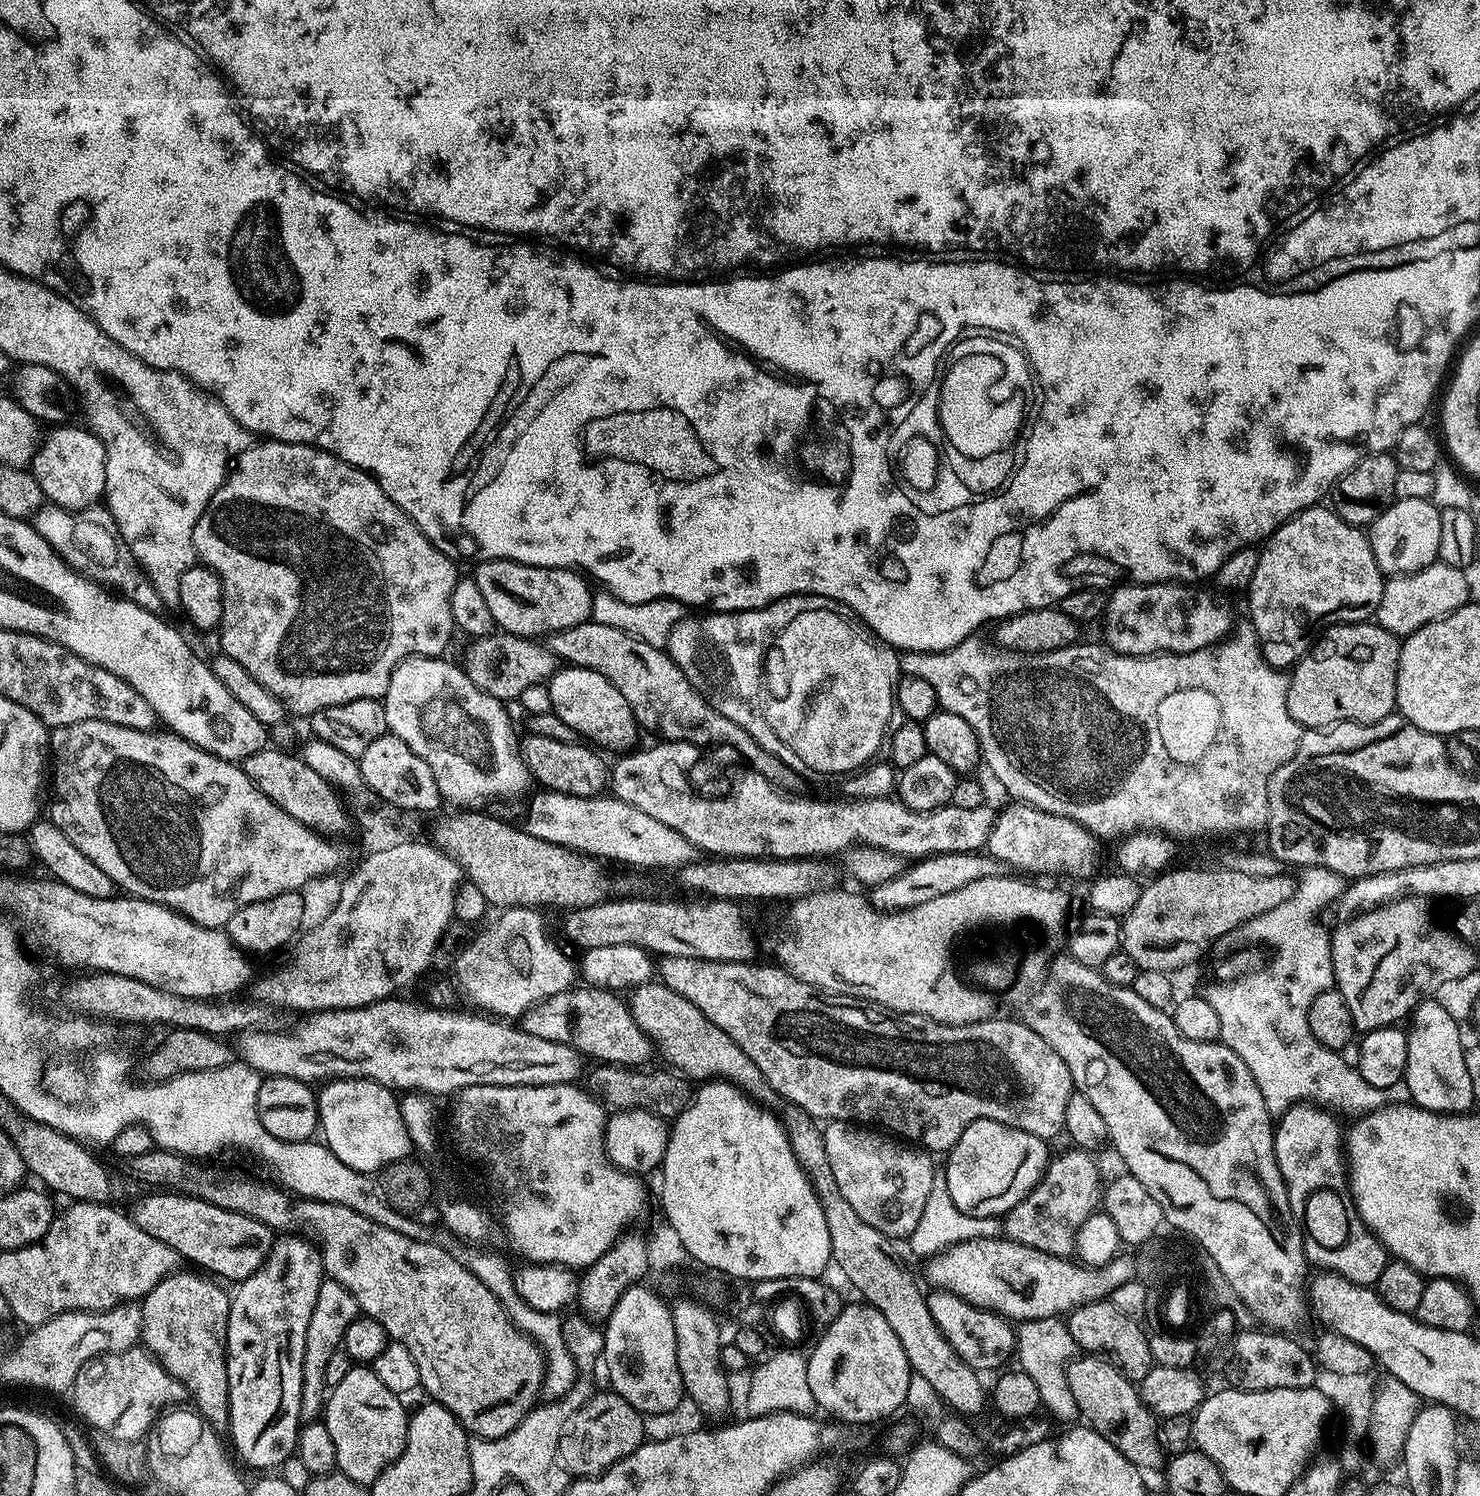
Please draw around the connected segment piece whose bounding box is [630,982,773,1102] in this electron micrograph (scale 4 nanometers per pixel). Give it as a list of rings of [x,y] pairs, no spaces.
[[[659,982],[639,984],[631,989],[630,996],[634,1022],[638,1022],[640,1029],[647,1034],[658,1052],[672,1063],[669,1065],[675,1071],[696,1082],[724,1081],[734,1084],[757,1102],[764,1102],[767,1096],[773,1095],[762,1070],[758,1070],[758,1066],[746,1058],[738,1042],[734,1042],[726,1030],[718,1030],[718,1026],[714,1026],[714,1022],[710,1022],[706,1014],[694,1006],[694,1002],[682,998],[682,994],[674,994],[674,990]]]

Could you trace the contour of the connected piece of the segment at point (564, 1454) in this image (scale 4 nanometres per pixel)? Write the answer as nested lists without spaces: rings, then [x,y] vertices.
[[[605,1390],[605,1392],[593,1391],[586,1403],[574,1414],[570,1414],[570,1418],[562,1426],[558,1455],[561,1464],[568,1471],[569,1477],[598,1476],[610,1466],[617,1464],[622,1458],[634,1454],[634,1450],[638,1450],[638,1446],[645,1443],[646,1440],[644,1420],[645,1417],[642,1413],[629,1400],[622,1398],[616,1392],[611,1390]]]

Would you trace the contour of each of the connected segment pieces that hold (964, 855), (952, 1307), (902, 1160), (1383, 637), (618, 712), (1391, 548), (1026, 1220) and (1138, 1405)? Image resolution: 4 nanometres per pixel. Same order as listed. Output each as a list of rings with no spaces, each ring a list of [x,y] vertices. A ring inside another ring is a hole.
[[[941,852],[917,859],[913,864],[916,864],[913,868],[905,867],[894,879],[877,884],[871,889],[870,899],[877,908],[895,911],[920,906],[930,898],[938,898],[942,894],[948,894],[950,890],[970,886],[970,882],[978,882],[978,878],[999,873],[1002,868],[1000,861],[980,852]]]
[[[932,1290],[927,1293],[927,1297],[930,1314],[934,1322],[938,1322],[938,1330],[942,1330],[950,1346],[954,1346],[954,1350],[971,1368],[981,1373],[988,1372],[991,1368],[1000,1370],[1007,1365],[1004,1363],[1008,1359],[1013,1359],[1016,1351],[1016,1334],[1013,1325],[1005,1317],[987,1312],[984,1308],[975,1308],[970,1302],[949,1292]]]
[[[829,1120],[823,1125],[822,1131],[826,1155],[830,1158],[830,1170],[834,1170],[838,1190],[842,1190],[842,1198],[846,1198],[850,1206],[854,1206],[858,1218],[874,1226],[874,1230],[878,1230],[883,1236],[911,1237],[914,1226],[918,1226],[918,1218],[922,1218],[922,1210],[926,1210],[926,1198],[930,1198],[934,1178],[938,1175],[938,1168],[932,1165],[933,1157],[927,1151],[911,1143],[901,1142],[891,1134],[847,1120]]]
[[[1361,622],[1359,624],[1333,624],[1323,629],[1322,635],[1313,643],[1312,647],[1296,661],[1288,676],[1288,693],[1286,706],[1290,710],[1290,718],[1300,724],[1304,730],[1327,730],[1333,724],[1373,724],[1382,718],[1393,715],[1396,708],[1396,679],[1398,678],[1398,662],[1400,661],[1401,637],[1390,634],[1375,622]]]
[[[564,666],[552,675],[547,686],[550,690],[552,713],[562,718],[562,722],[566,722],[566,726],[570,726],[577,737],[583,738],[597,749],[609,748],[615,754],[627,754],[637,747],[636,739],[642,736],[642,729],[636,723],[632,707],[626,702],[626,698],[622,698],[622,694],[618,694],[618,690],[614,690],[610,682],[606,682],[606,678],[602,678],[602,674],[589,668]]]
[[[1406,498],[1396,500],[1386,511],[1372,521],[1367,529],[1368,541],[1374,552],[1376,565],[1389,577],[1404,576],[1437,563],[1440,555],[1442,522],[1440,508],[1432,500]]]
[[[1071,1151],[1061,1156],[1053,1155],[1048,1161],[1044,1177],[1034,1186],[1031,1194],[1006,1213],[1002,1232],[1007,1239],[1017,1240],[1020,1244],[1043,1252],[1063,1253],[1064,1240],[1071,1241],[1076,1235],[1076,1229],[1082,1226],[1082,1222],[1086,1222],[1089,1214],[1101,1207],[1101,1165],[1097,1161],[1096,1165],[1088,1157],[1091,1155],[1087,1151]]]
[[[1087,1354],[1077,1355],[1072,1361],[1070,1379],[1080,1416],[1087,1427],[1102,1434],[1102,1438],[1106,1438],[1106,1442],[1110,1442],[1110,1446],[1114,1446],[1118,1454],[1125,1456],[1131,1464],[1145,1473],[1165,1467],[1166,1453],[1159,1442],[1157,1417],[1144,1405],[1133,1381],[1121,1374],[1110,1361]]]

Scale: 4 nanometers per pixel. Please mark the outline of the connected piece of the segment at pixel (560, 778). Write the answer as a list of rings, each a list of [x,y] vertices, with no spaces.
[[[531,734],[525,737],[522,740],[524,761],[532,771],[533,781],[541,784],[541,789],[578,798],[605,795],[610,784],[610,764],[600,757],[603,755],[595,747],[584,742],[554,742],[550,738]]]

